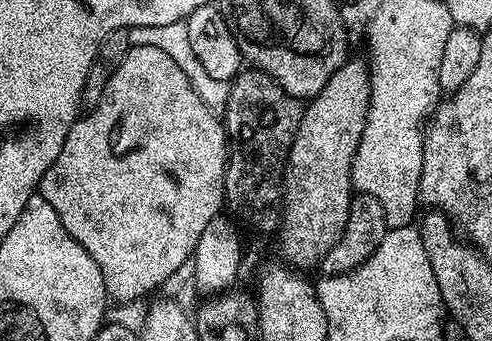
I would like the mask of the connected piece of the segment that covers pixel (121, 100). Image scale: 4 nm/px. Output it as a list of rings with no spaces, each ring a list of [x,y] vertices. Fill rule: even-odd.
[[[130,46],[127,56],[123,56],[123,64],[119,64],[119,68],[115,68],[115,72],[107,80],[107,88],[103,88],[103,96],[99,100],[99,104],[92,107],[88,112],[82,113],[77,121],[74,122],[71,132],[67,132],[67,140],[63,140],[63,148],[59,152],[55,164],[51,164],[51,168],[47,168],[47,172],[41,178],[39,193],[47,200],[47,204],[51,204],[51,208],[55,208],[55,216],[59,216],[59,220],[63,220],[63,228],[67,228],[67,232],[71,232],[73,239],[79,244],[83,244],[83,248],[91,256],[91,260],[95,260],[95,264],[99,264],[99,272],[103,272],[103,284],[105,285],[106,295],[112,301],[114,298],[114,303],[128,304],[144,299],[144,294],[149,294],[156,286],[163,285],[184,262],[186,265],[192,259],[193,249],[199,244],[199,236],[203,236],[203,228],[207,228],[207,224],[211,224],[211,220],[218,217],[225,206],[225,165],[227,163],[229,163],[229,139],[225,136],[222,119],[218,117],[210,106],[203,104],[203,100],[195,92],[195,88],[191,88],[191,84],[183,72],[183,68],[179,68],[179,64],[175,64],[175,60],[171,60],[171,56],[167,56],[167,52],[163,52],[159,48]]]

